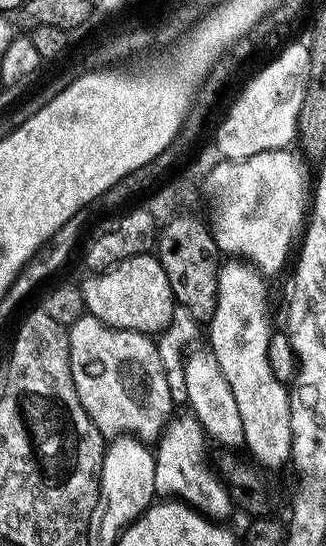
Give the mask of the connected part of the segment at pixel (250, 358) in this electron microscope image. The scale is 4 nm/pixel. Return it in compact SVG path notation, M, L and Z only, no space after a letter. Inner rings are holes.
M233 257L220 264L217 279L217 306L207 322L207 345L215 353L239 405L245 432L244 448L248 456L265 471L281 469L284 465L286 468L293 456L291 407L289 389L275 377L268 357L275 326L269 314L266 278L247 261Z

